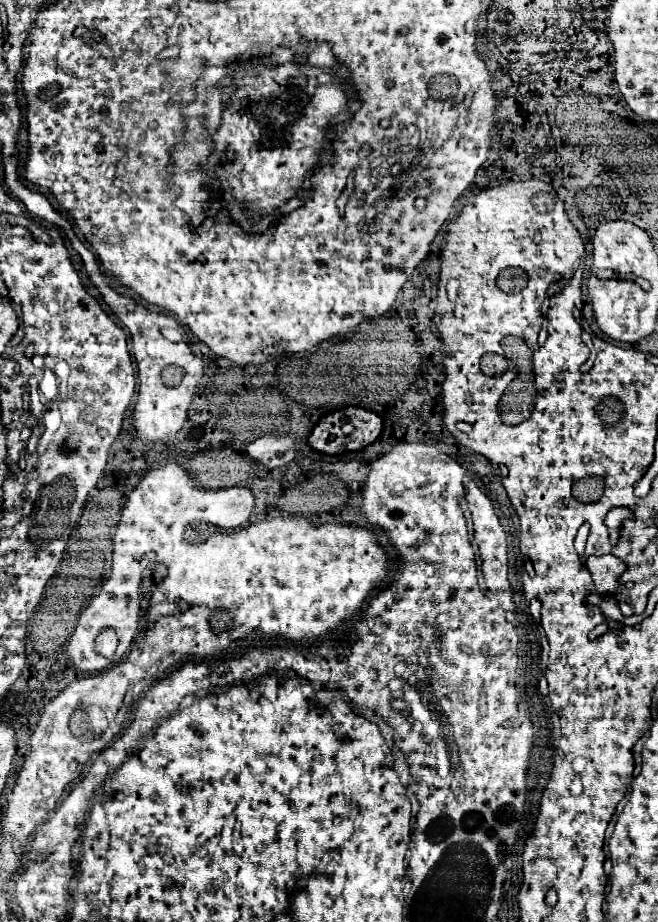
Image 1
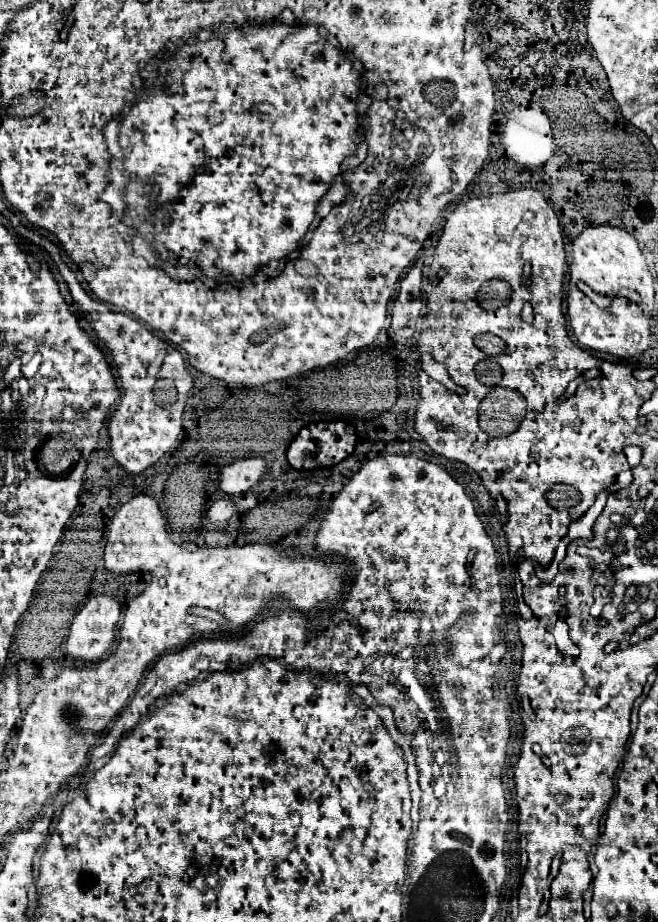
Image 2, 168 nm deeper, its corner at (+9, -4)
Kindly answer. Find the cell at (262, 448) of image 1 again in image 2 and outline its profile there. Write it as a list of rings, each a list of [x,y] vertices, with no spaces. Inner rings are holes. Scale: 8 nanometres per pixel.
[[[249,456],[249,458],[237,458],[235,462],[221,468],[217,490],[233,496],[243,494],[251,486],[255,486],[263,474],[267,472],[267,462],[261,456]]]

